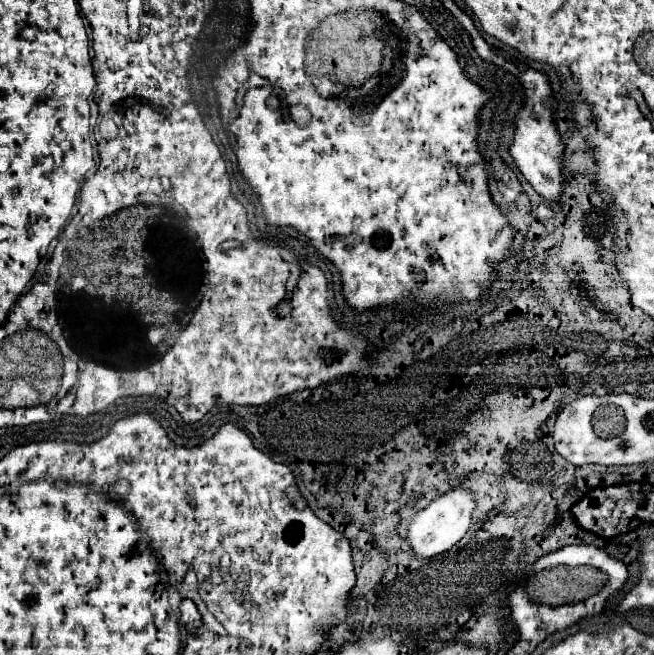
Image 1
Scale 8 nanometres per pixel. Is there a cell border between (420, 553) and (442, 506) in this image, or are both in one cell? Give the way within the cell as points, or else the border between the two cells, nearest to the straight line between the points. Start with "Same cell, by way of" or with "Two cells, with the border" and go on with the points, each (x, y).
Same cell, by way of (418, 545)

